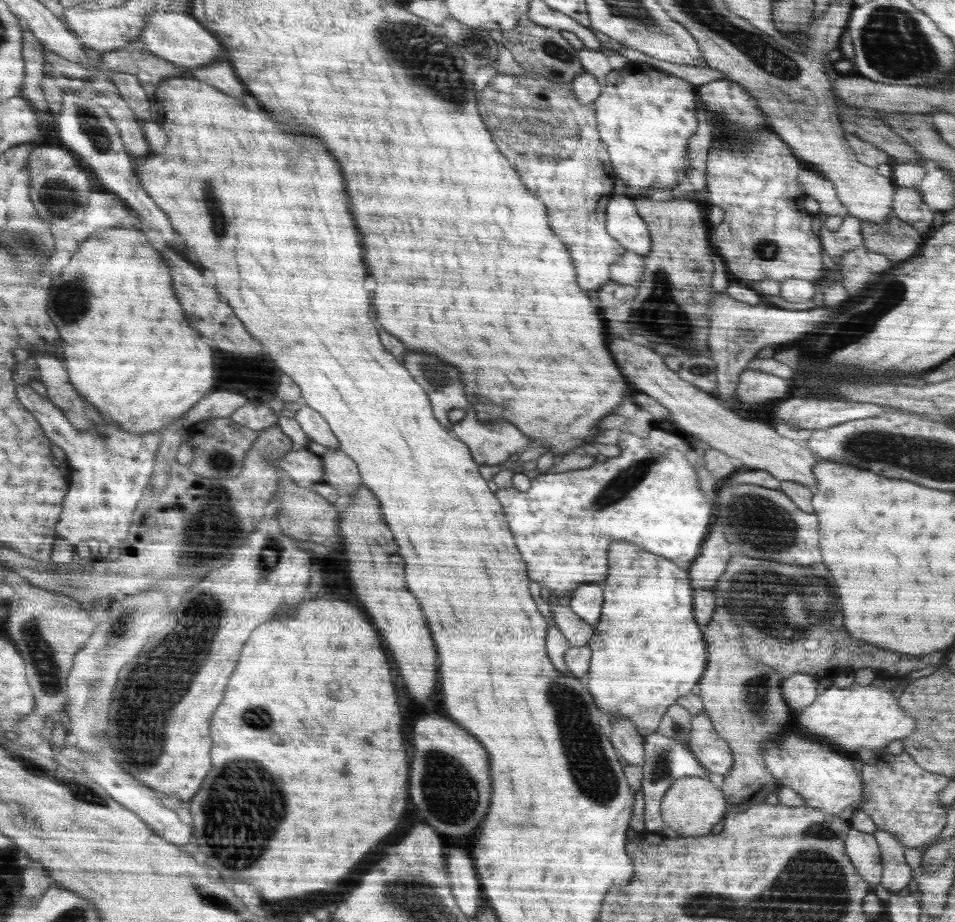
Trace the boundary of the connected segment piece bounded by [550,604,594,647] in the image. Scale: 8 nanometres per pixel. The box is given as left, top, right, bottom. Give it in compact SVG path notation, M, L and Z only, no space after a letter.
M550 605L553 613L553 624L558 627L568 644L574 646L586 646L588 640L594 636L594 626L584 622L577 614L572 612L570 606Z

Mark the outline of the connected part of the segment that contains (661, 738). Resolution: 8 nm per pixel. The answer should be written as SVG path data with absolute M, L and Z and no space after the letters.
M659 731L652 732L644 737L644 764L642 764L643 780L642 791L644 793L644 823L646 832L660 832L664 828L662 818L662 799L667 795L667 790L672 786L672 783L684 777L698 776L708 777L708 772L702 768L700 760L696 760L694 752L689 746L684 746Z

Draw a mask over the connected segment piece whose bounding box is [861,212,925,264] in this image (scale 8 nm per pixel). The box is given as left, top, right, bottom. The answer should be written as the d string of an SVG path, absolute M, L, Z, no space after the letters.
M892 212L888 217L889 227L880 227L868 220L861 221L863 246L872 252L884 254L891 262L905 261L919 254L925 236L910 224L896 218Z

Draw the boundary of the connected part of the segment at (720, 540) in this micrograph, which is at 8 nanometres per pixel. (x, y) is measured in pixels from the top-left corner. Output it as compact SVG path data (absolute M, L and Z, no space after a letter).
M720 526L712 530L708 540L704 543L702 556L691 564L692 588L696 590L713 590L718 579L725 573L730 556L729 540Z

